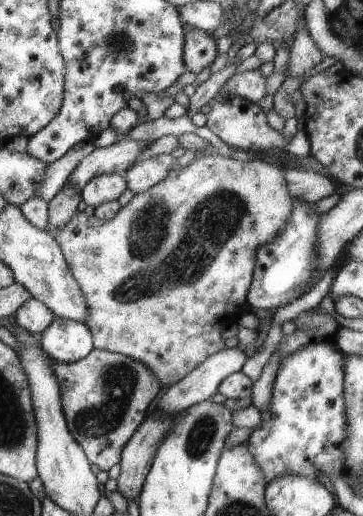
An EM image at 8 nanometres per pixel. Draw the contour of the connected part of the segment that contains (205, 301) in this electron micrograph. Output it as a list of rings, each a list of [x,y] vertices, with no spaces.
[[[203,154],[202,157],[196,157],[190,161],[186,167],[174,165],[160,183],[156,183],[146,191],[135,193],[132,199],[124,207],[120,207],[118,213],[108,221],[96,219],[94,216],[88,217],[84,212],[75,212],[66,225],[62,225],[58,229],[56,237],[53,238],[60,247],[64,261],[86,299],[88,317],[84,324],[92,335],[92,347],[126,355],[126,357],[146,365],[146,369],[150,369],[154,373],[154,377],[158,379],[160,388],[180,381],[196,365],[200,365],[206,357],[210,357],[222,349],[223,339],[220,337],[220,333],[226,327],[230,327],[239,317],[241,311],[246,308],[244,299],[246,299],[246,293],[252,281],[257,249],[265,243],[270,243],[278,235],[278,230],[286,225],[290,211],[292,211],[292,199],[286,189],[283,164],[260,157],[242,161],[220,155]]]

